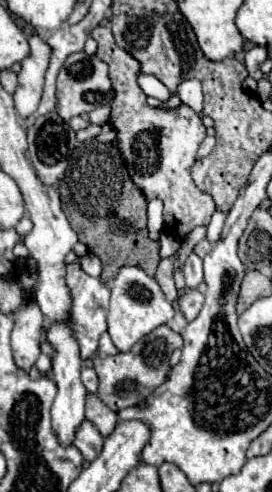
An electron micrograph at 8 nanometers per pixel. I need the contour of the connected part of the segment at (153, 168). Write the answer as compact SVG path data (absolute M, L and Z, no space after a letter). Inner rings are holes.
M98 25L92 31L92 37L98 41L96 55L108 65L110 79L116 89L110 113L110 125L116 131L116 139L112 141L112 145L120 151L128 175L132 177L134 185L144 193L144 197L162 199L164 231L182 241L190 235L194 227L206 227L216 211L214 199L200 191L190 177L190 167L196 161L198 145L206 137L206 127L202 125L198 113L194 113L186 105L180 105L178 109L160 109L146 103L146 95L136 83L140 65L136 65L136 59L124 53L124 49L114 43L108 25Z

